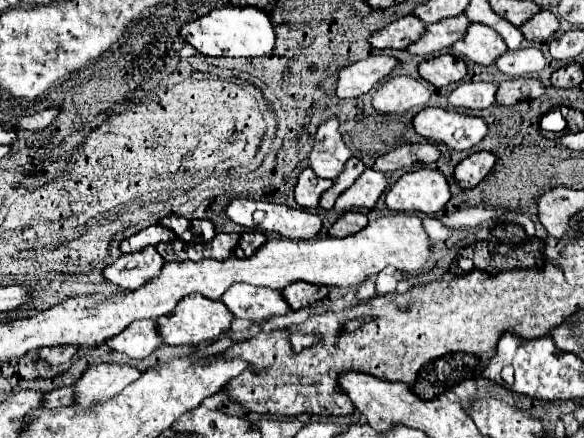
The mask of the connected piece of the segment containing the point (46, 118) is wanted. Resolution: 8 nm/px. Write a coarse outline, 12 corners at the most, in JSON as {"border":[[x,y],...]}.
{"border":[[59,108],[20,119],[17,126],[24,130],[39,130],[57,118]]}

